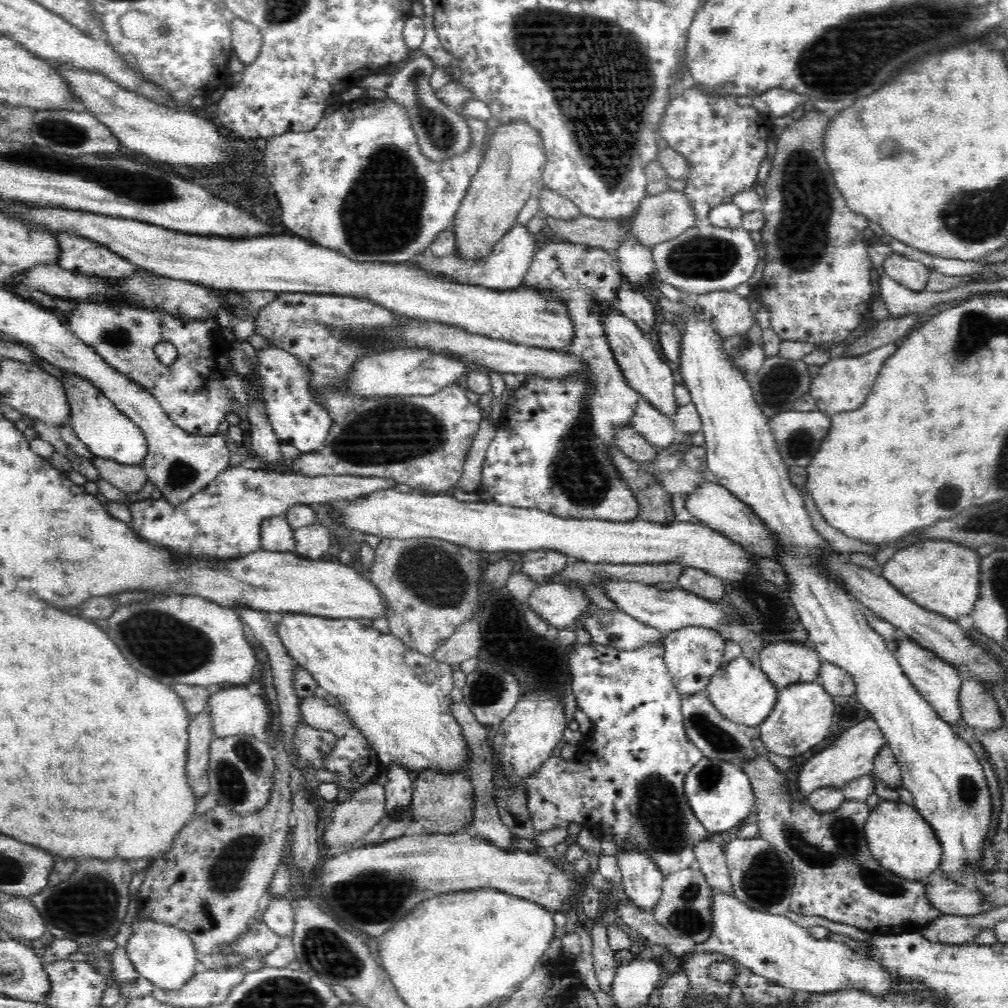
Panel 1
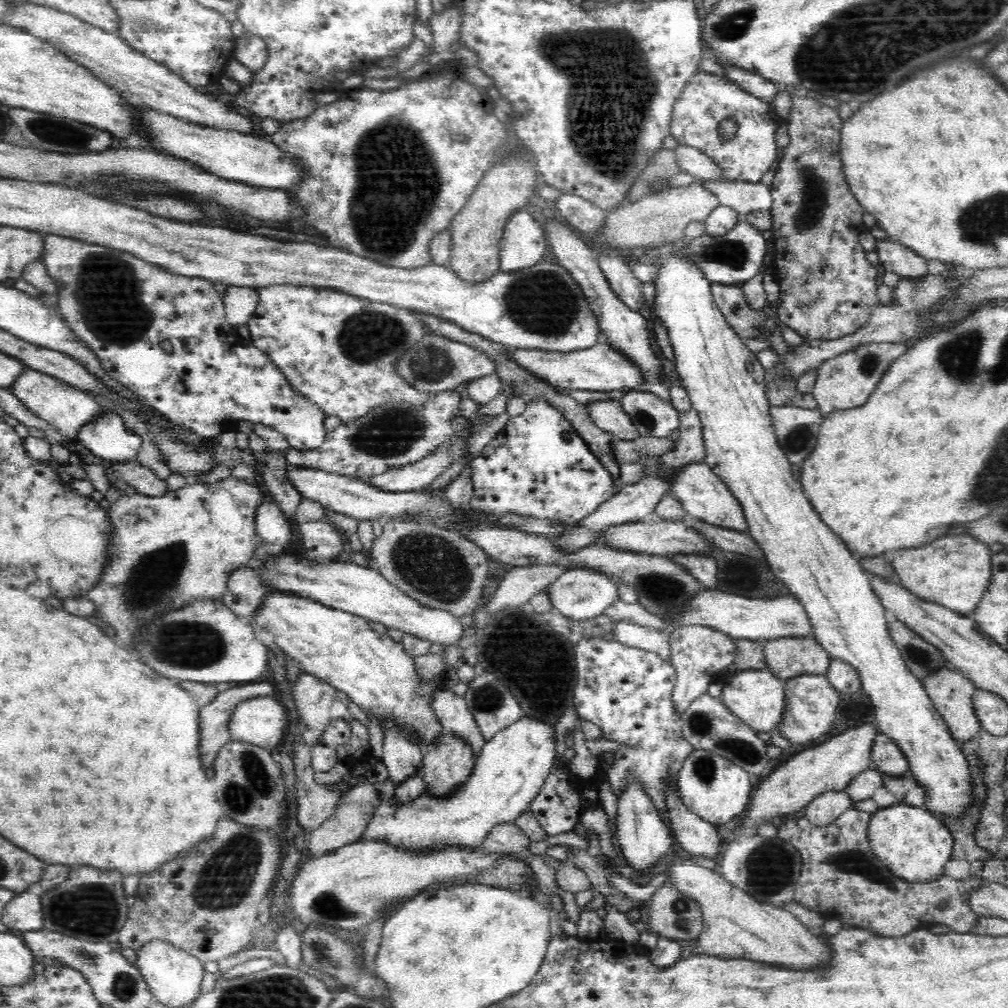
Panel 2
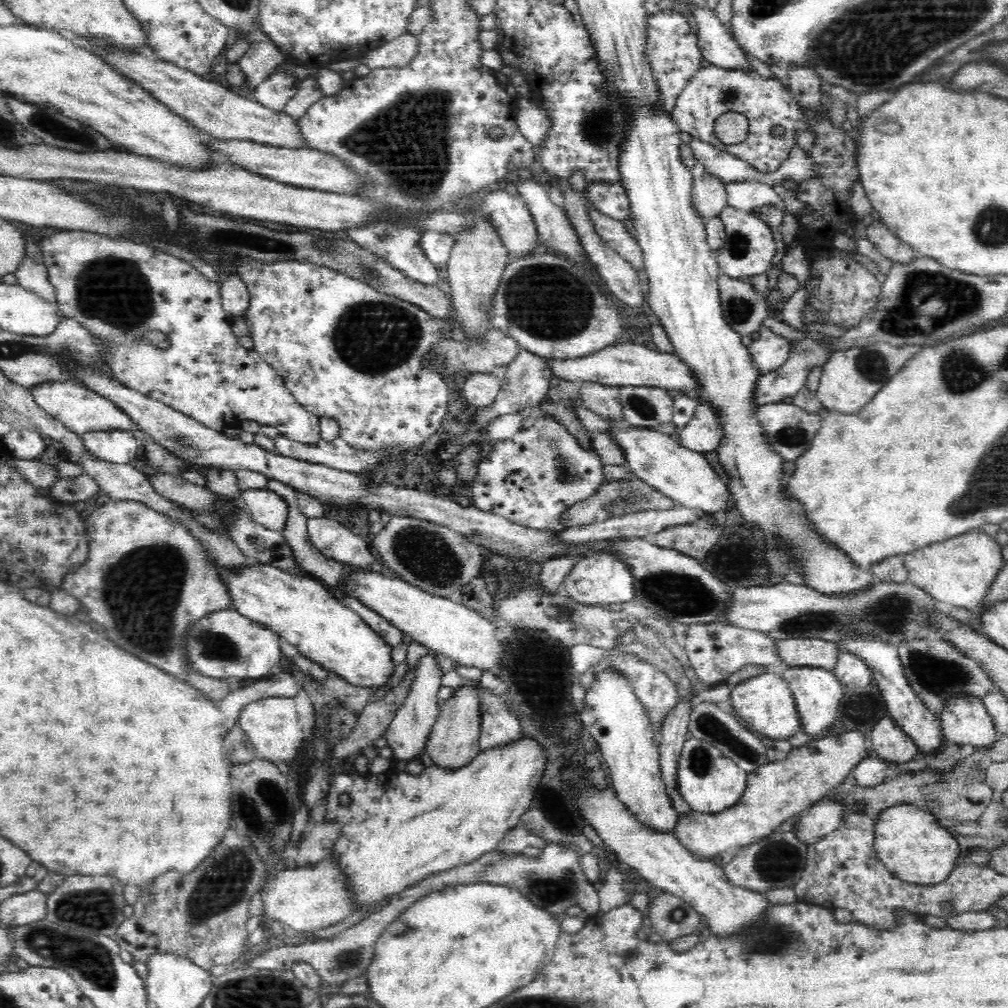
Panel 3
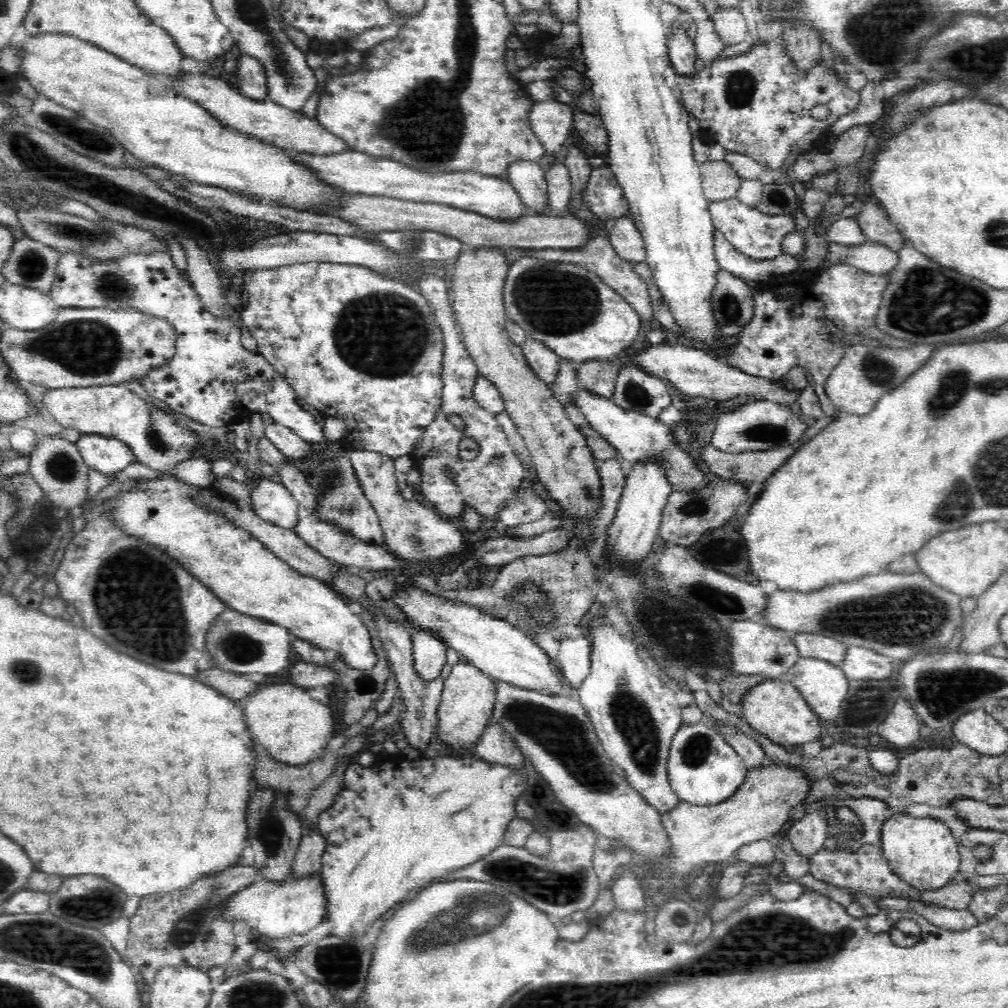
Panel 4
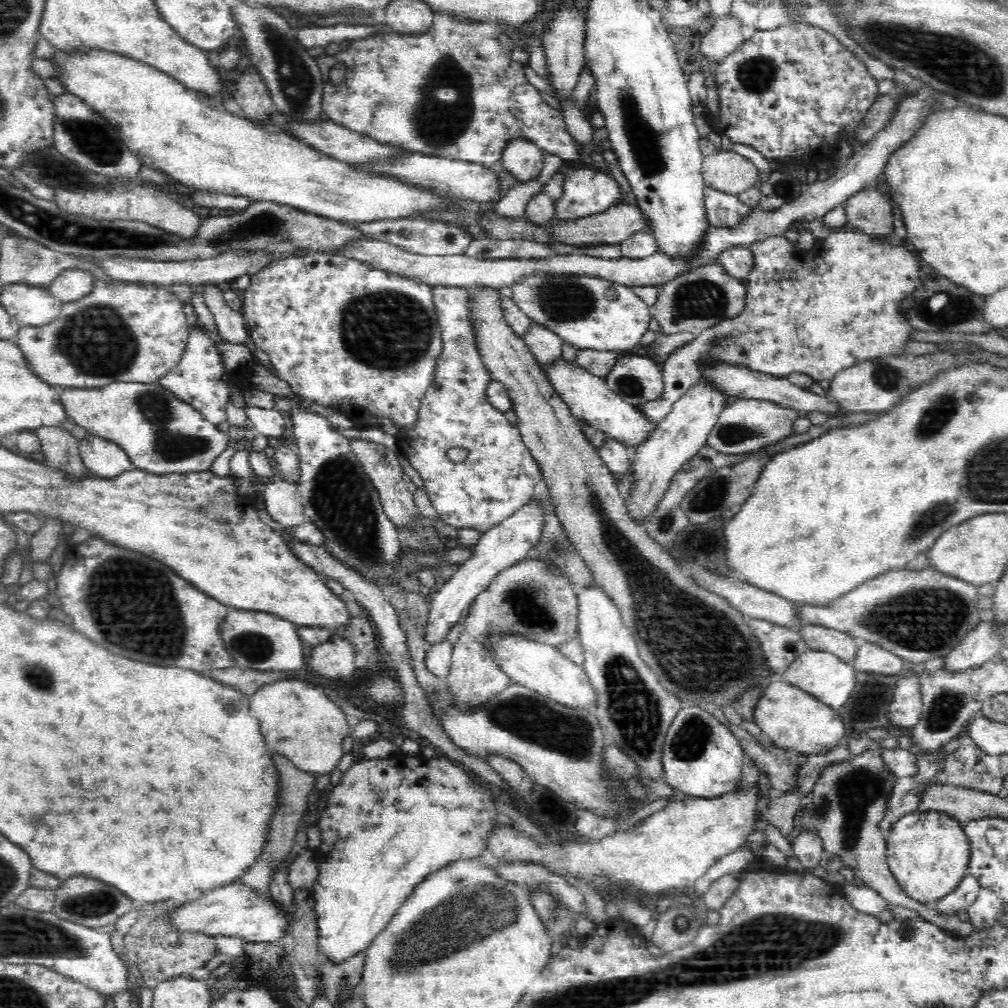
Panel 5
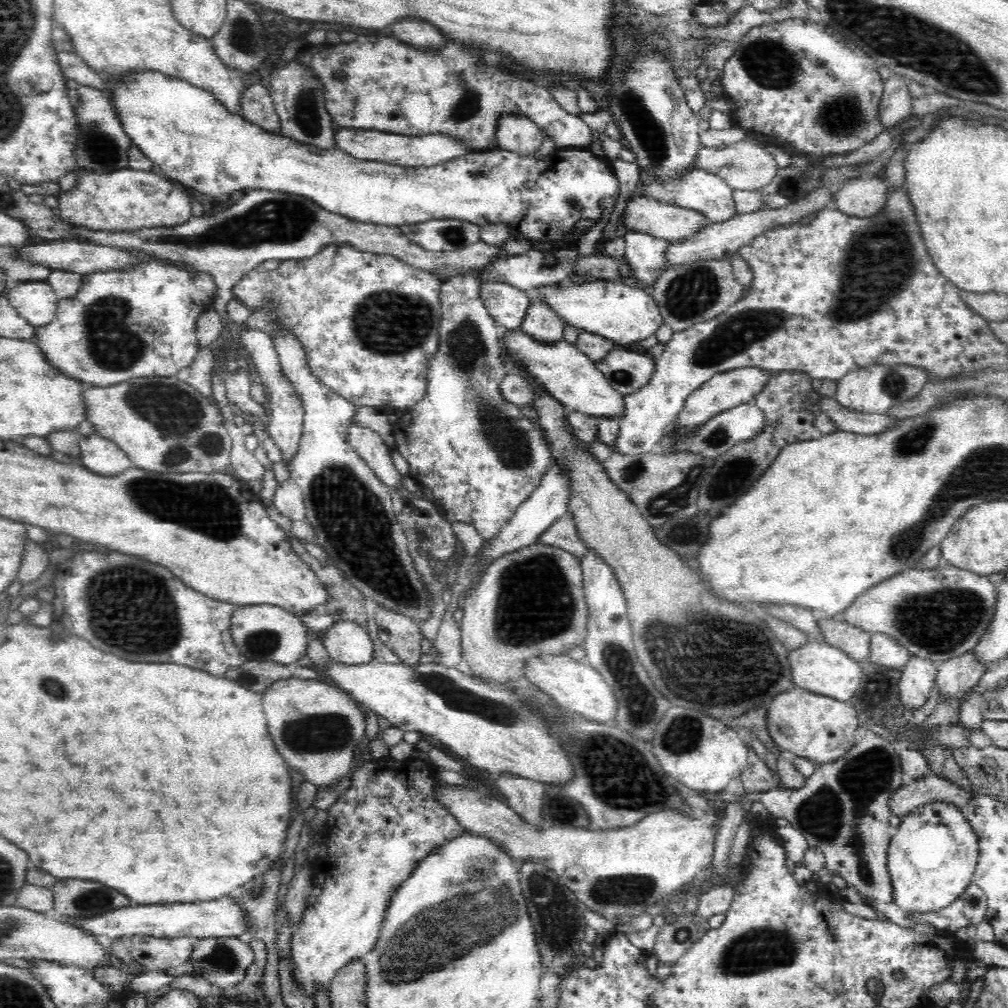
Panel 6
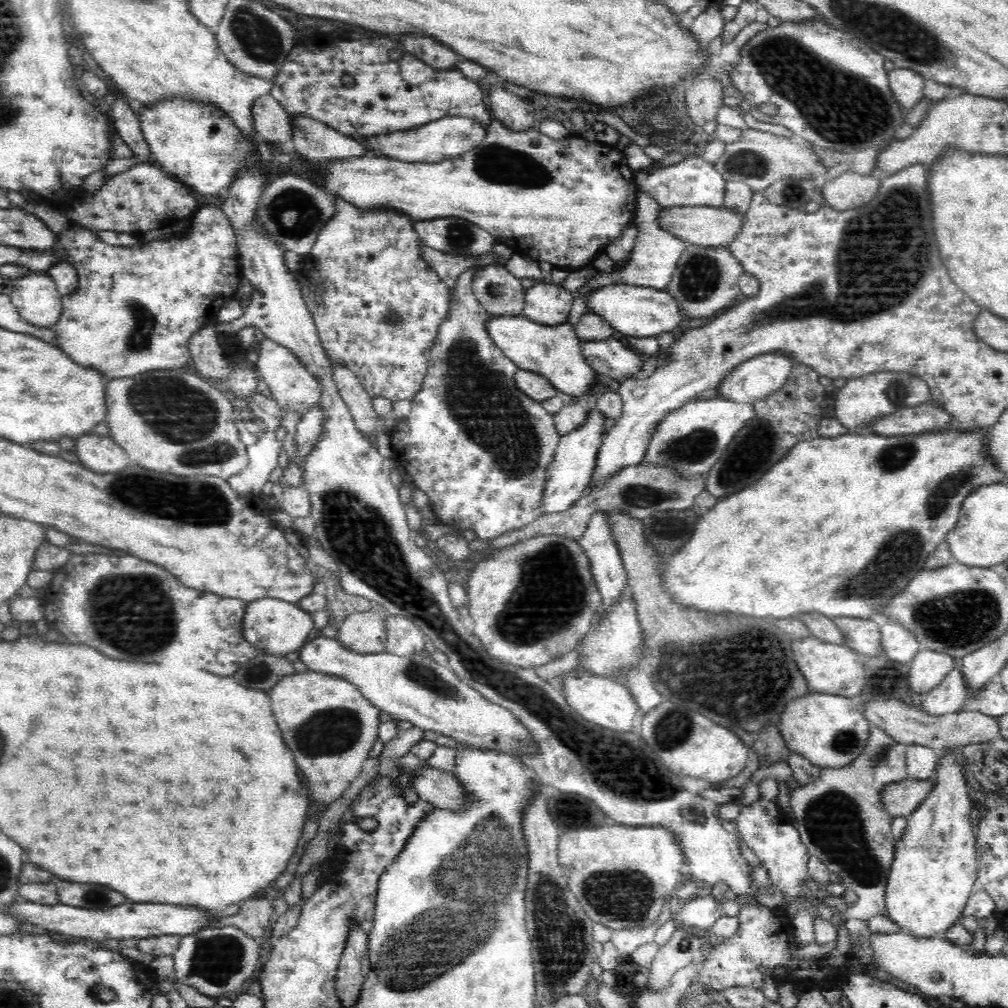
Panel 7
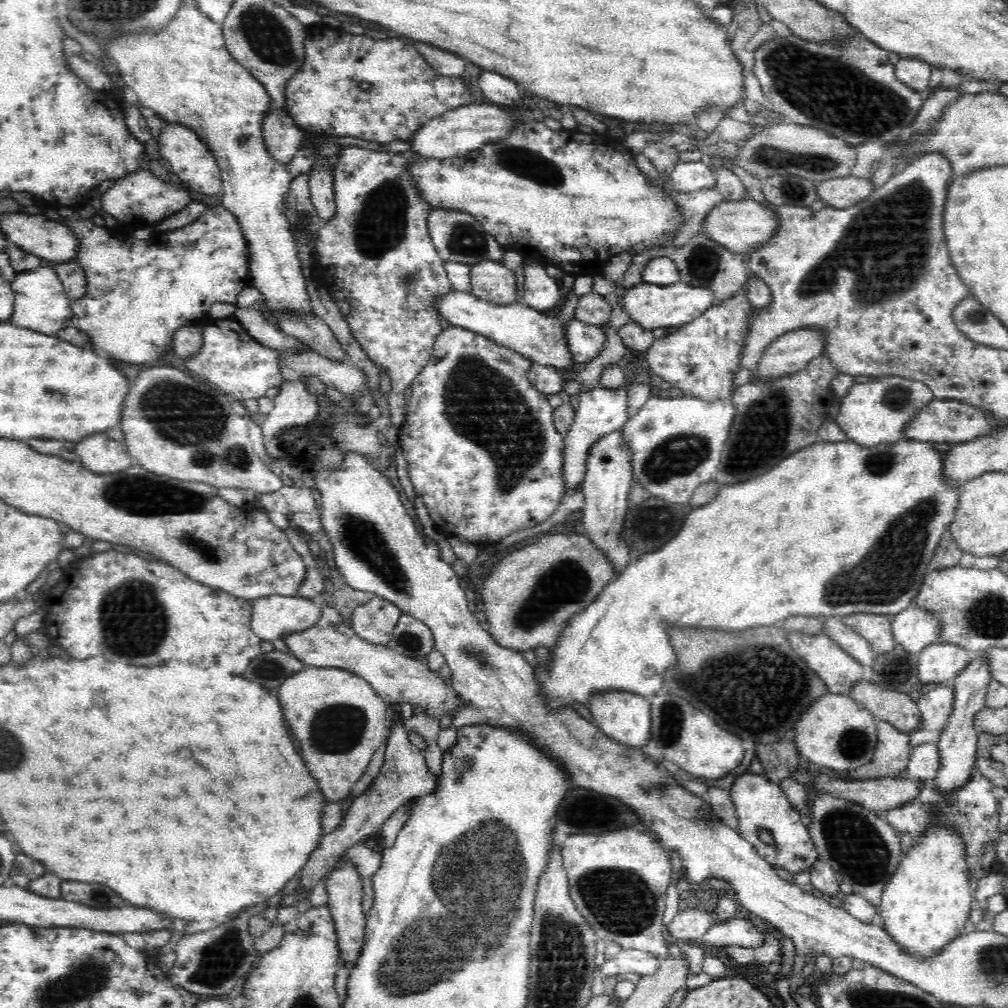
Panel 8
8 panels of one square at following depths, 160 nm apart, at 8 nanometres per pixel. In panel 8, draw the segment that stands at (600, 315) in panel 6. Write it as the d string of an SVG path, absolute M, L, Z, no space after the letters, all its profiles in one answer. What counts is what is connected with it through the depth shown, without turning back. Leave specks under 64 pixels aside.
M682 281L666 286L650 283L636 284L634 288L627 288L622 294L622 305L630 314L630 320L650 330L685 325L704 314L708 307L715 303L714 291L710 287L696 287Z

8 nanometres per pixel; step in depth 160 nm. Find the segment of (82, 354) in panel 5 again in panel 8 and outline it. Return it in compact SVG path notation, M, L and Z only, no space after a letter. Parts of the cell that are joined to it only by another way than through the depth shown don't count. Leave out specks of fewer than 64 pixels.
M221 204L215 206L206 209L195 222L166 234L154 234L149 240L119 236L115 230L108 230L88 218L61 217L56 207L45 212L47 218L67 226L77 241L75 260L86 273L86 294L71 302L73 317L70 324L71 328L85 334L87 342L94 345L94 352L128 364L152 362L170 348L170 340L184 328L182 324L192 324L192 320L208 316L208 310L215 302L237 302L238 294L251 281L246 240L243 240L234 214L227 212Z

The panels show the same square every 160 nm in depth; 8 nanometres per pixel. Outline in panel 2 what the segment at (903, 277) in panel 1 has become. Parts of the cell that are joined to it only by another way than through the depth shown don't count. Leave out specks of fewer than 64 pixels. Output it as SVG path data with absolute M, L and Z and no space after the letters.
M890 239L877 240L875 251L879 262L888 273L910 279L928 274L928 260L902 243Z

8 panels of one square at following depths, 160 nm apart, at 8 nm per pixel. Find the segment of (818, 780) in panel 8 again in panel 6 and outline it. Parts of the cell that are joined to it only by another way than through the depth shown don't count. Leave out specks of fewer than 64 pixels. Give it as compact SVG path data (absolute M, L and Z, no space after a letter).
M927 774L907 785L902 785L892 794L889 807L899 817L920 808L922 805L944 802L962 809L976 798L976 793L934 774Z

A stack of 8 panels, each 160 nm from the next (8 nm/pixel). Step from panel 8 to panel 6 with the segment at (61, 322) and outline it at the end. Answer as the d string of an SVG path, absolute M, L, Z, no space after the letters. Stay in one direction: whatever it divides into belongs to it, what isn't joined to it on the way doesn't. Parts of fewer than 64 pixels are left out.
M22 281L9 290L7 300L18 314L35 327L48 325L56 318L58 295L44 281Z

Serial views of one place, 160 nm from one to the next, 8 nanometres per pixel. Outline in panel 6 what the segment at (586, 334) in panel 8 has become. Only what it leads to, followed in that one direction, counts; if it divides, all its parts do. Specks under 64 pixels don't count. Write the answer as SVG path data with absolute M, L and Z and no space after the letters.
M617 345L604 360L595 363L597 370L608 379L610 387L622 396L642 388L655 372L654 359Z

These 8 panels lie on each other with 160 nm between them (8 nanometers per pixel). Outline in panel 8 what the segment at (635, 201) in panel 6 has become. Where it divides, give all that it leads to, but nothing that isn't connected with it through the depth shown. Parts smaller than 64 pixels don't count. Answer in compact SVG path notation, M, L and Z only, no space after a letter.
M750 198L722 201L711 207L705 217L700 221L700 230L704 231L706 237L732 252L745 255L769 239L778 228L778 219L767 208L763 208L762 204L758 204L758 201L752 201Z

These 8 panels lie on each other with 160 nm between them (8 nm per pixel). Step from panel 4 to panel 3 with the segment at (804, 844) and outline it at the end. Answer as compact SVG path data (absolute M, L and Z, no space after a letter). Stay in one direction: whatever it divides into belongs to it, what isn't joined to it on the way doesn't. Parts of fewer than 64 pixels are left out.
M833 797L812 805L800 816L794 832L803 843L810 842L812 838L822 838L840 826L844 807L842 802Z

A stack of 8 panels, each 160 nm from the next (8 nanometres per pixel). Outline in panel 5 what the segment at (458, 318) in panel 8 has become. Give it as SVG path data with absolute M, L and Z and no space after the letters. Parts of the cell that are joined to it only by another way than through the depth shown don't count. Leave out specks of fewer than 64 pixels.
M558 357L547 365L542 367L546 377L556 394L569 406L574 418L586 421L590 426L606 433L611 440L632 449L644 444L656 430L656 423L650 421L640 408L626 402L618 393L612 392L604 380L580 369L576 361L568 362L564 357Z

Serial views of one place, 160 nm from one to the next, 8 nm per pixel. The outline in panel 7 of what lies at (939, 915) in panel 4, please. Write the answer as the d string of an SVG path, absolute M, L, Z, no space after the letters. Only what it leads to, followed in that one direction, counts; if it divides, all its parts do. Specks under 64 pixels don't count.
M871 727L870 734L868 736L868 742L866 742L866 746L864 746L864 750L862 750L862 754L858 755L858 758L854 758L854 760L850 763L847 763L846 766L830 768L822 767L821 773L815 781L804 784L802 785L802 788L798 788L798 790L794 790L794 792L792 792L792 800L790 800L790 804L792 804L792 810L794 810L794 814L796 814L796 822L793 822L793 825L796 827L796 829L798 829L802 843L804 843L804 846L806 846L811 856L820 859L827 866L827 869L832 872L832 874L838 874L838 876L842 878L840 883L846 889L852 890L852 892L858 896L854 906L848 905L847 908L842 911L843 925L845 921L844 918L859 918L860 920L867 920L872 916L878 916L880 912L886 912L885 890L887 887L891 863L894 862L895 858L895 844L897 840L894 839L894 835L892 835L892 829L890 827L891 815L886 812L885 807L881 803L882 790L884 790L884 788L890 784L904 781L906 778L908 778L905 763L906 747L907 744L894 740L888 733L886 733L886 731L882 730L881 728Z

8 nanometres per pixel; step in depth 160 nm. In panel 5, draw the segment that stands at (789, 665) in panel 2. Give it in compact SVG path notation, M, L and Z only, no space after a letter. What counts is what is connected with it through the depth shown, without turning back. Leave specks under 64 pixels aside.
M806 624L799 634L811 650L832 653L847 663L852 663L858 651L857 641L850 634L824 629L822 625Z

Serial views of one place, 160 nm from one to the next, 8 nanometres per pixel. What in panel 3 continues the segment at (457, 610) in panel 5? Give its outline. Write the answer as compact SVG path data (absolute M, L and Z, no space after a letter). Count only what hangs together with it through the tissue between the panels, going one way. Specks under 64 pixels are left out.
M434 653L426 654L418 660L409 686L409 693L402 706L396 711L388 730L384 732L388 746L393 750L392 760L394 763L401 760L409 762L413 758L422 756L425 752L426 741L440 712L439 692L442 690L440 681L444 673L438 667L436 657L437 654Z

